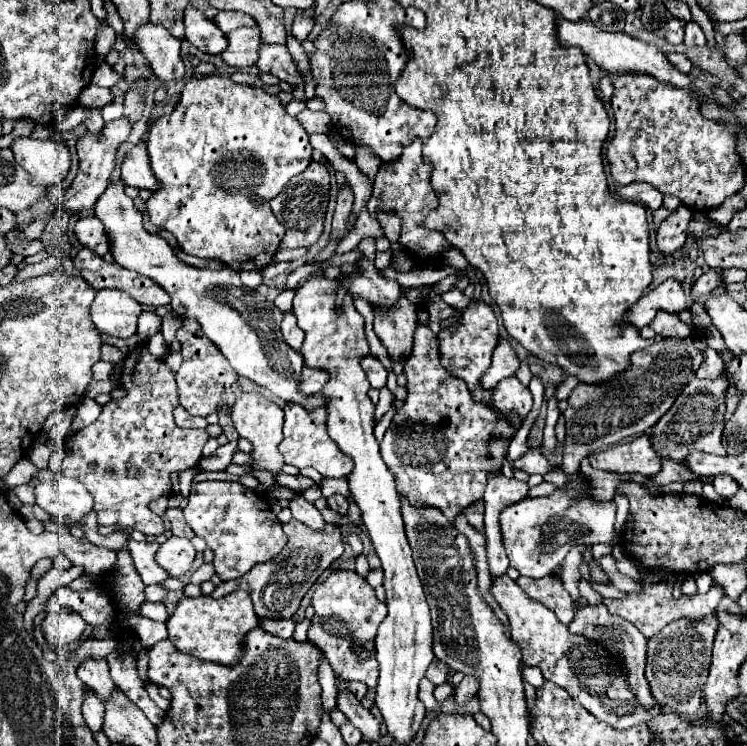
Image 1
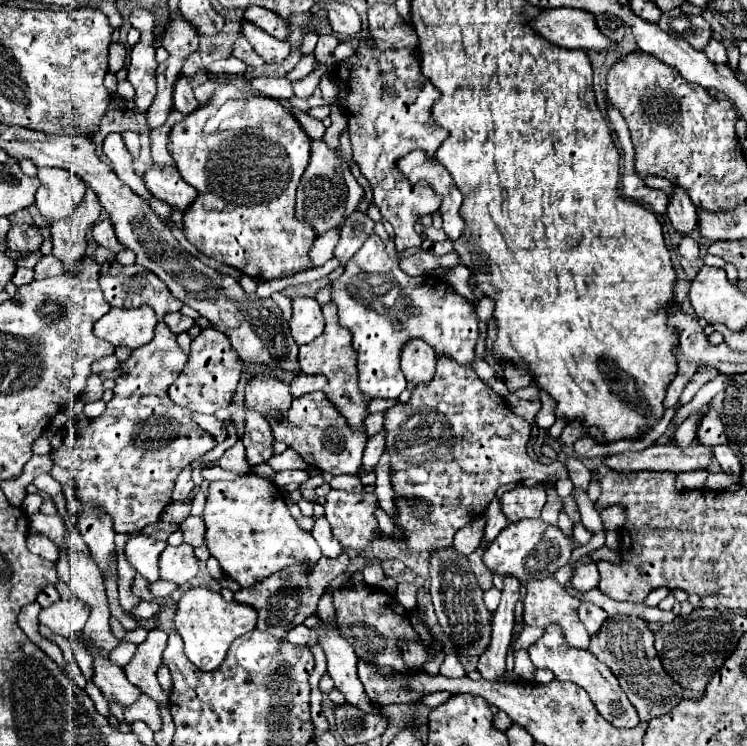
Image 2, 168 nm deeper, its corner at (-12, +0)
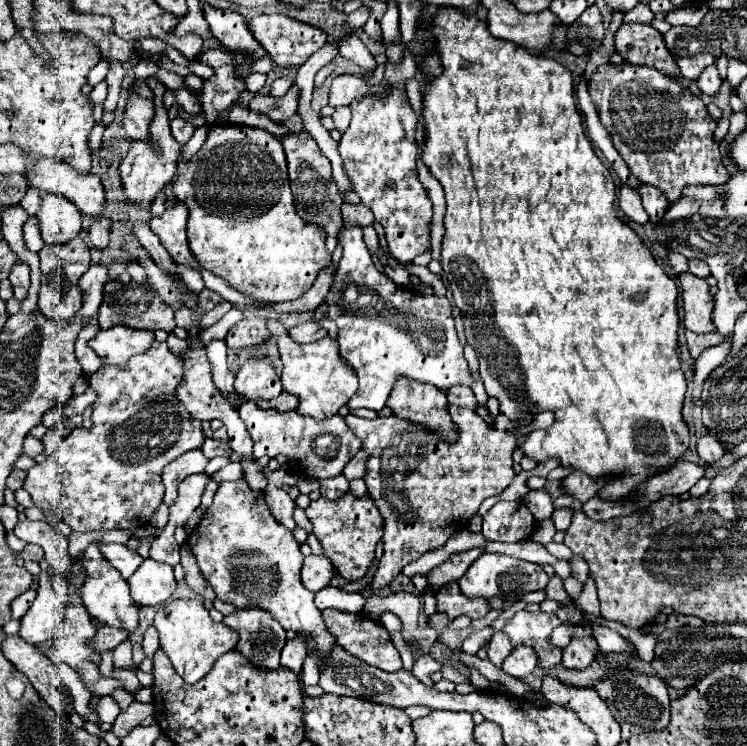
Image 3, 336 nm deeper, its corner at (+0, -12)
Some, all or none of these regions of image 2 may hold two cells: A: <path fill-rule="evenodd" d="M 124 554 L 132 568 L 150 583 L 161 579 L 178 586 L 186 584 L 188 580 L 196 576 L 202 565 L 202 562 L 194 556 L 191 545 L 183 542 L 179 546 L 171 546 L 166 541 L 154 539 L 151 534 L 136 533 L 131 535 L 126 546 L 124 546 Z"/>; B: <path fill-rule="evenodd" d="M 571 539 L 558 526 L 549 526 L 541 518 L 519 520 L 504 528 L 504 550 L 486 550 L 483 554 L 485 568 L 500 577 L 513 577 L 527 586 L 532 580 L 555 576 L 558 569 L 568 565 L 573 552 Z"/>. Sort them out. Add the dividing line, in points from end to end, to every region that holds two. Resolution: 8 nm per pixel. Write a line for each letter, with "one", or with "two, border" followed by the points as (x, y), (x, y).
A: two, border (169, 545), (159, 554), (157, 568), (160, 578)
B: one

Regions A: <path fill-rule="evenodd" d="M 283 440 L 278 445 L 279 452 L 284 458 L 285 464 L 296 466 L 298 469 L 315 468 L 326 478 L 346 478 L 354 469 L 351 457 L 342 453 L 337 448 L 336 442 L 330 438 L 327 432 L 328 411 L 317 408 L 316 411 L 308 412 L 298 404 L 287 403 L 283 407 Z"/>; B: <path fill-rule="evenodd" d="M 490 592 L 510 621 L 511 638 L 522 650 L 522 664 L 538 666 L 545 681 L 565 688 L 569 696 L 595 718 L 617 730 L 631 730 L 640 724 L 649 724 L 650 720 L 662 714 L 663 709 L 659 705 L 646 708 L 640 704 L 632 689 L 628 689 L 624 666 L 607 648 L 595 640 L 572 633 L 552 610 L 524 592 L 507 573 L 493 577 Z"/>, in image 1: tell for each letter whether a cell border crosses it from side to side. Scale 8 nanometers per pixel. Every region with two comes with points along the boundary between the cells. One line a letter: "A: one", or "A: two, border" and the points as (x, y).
A: one
B: one

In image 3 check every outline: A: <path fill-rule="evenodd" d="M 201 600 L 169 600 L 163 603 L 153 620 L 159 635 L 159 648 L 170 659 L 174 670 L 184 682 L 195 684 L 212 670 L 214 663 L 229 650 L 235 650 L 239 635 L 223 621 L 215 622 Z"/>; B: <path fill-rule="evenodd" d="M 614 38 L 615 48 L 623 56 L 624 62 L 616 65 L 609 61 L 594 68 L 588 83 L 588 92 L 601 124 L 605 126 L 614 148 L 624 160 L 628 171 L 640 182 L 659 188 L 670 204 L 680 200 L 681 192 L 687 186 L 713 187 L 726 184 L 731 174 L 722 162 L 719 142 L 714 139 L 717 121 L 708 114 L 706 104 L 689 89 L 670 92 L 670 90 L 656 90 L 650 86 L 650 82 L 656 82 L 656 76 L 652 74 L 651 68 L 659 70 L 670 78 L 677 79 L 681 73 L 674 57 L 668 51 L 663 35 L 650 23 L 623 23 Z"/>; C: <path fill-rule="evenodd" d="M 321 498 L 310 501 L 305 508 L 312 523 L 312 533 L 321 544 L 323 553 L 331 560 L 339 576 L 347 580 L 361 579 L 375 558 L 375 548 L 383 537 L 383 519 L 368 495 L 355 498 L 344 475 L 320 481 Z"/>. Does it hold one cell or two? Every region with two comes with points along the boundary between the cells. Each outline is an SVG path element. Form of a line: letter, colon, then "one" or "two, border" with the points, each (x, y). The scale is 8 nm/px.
A: one
B: two, border (624, 61), (627, 60), (650, 68)
C: two, border (349, 491), (333, 500), (321, 497)

